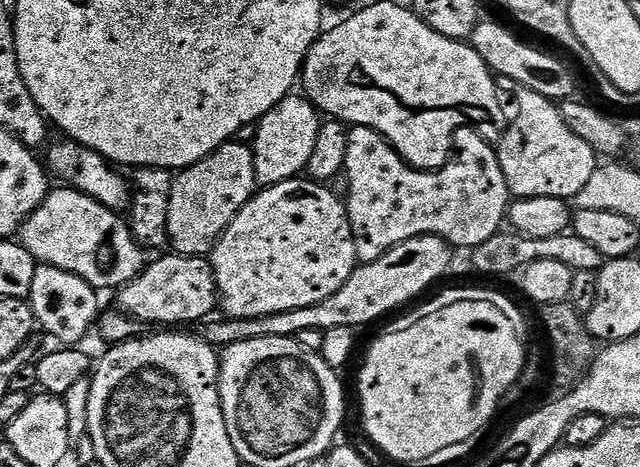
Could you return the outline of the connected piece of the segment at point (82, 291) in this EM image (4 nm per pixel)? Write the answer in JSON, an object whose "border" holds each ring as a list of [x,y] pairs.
{"border":[[[37,264],[34,271],[34,287],[30,287],[30,295],[27,302],[32,306],[32,313],[36,316],[36,325],[44,328],[52,337],[57,337],[57,342],[63,343],[65,346],[72,347],[91,331],[92,325],[97,324],[98,318],[101,316],[100,301],[97,290],[92,288],[90,283],[86,283],[82,279],[78,279],[78,275],[74,275],[70,271],[62,271],[53,265]]]}

